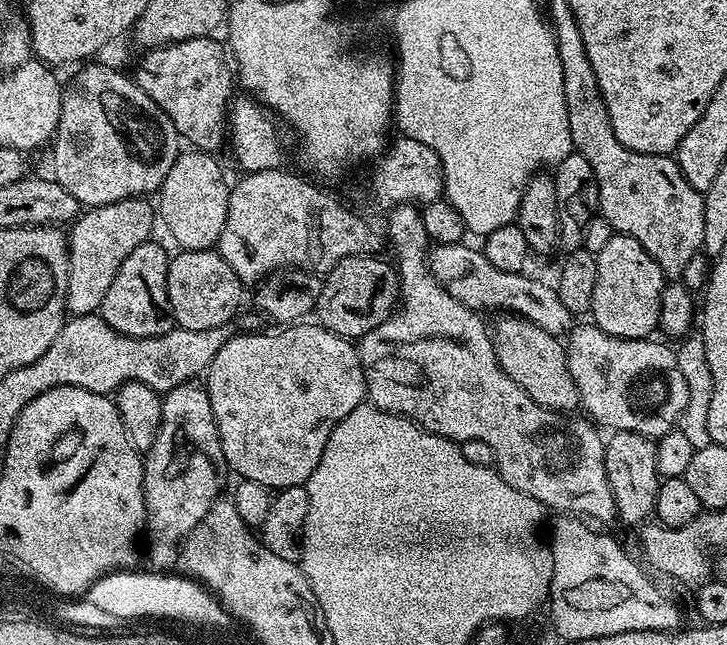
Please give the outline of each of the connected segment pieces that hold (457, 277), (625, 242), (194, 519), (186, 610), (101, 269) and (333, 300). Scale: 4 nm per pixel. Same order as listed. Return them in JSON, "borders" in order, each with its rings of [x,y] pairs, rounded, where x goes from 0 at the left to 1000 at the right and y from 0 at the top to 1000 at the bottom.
{"borders":[[[[644,375],[631,378],[594,378],[587,386],[589,419],[594,428],[633,471],[651,481],[666,478],[688,478],[689,485],[708,487],[719,496],[735,499],[751,518],[766,524],[774,522],[788,507],[790,491],[779,474],[773,474],[773,462],[768,462],[763,445],[758,439],[747,440],[743,434],[726,428],[721,422],[697,422],[684,419],[674,400],[666,397],[659,383],[648,384]]],[[[845,363],[834,381],[820,392],[823,437],[817,437],[813,495],[834,518],[857,527],[883,527],[904,513],[908,499],[908,464],[916,429],[889,394],[878,374],[865,366]]],[[[265,592],[239,598],[239,605],[224,609],[223,654],[212,679],[212,691],[197,709],[198,715],[198,805],[201,808],[201,837],[204,831],[204,868],[210,882],[231,884],[243,873],[248,845],[260,831],[289,784],[304,774],[303,730],[309,730],[305,685],[289,629],[285,600],[279,594]]],[[[161,884],[139,893],[118,926],[139,946],[168,960],[186,963],[194,950],[231,950],[235,955],[259,957],[260,961],[309,963],[303,944],[292,933],[292,919],[279,905],[252,891],[216,890],[213,885]]],[[[198,307],[142,316],[139,322],[120,324],[105,336],[94,367],[94,468],[92,482],[99,490],[125,490],[136,479],[140,462],[162,425],[162,412],[184,381],[195,381],[209,364],[210,318]]],[[[502,394],[498,397],[477,397],[470,400],[444,429],[437,456],[437,468],[432,479],[433,495],[442,509],[451,509],[459,518],[477,521],[480,524],[494,524],[514,512],[524,499],[532,496],[547,476],[550,462],[550,437],[547,422],[538,408],[521,403],[517,394]]]]}

